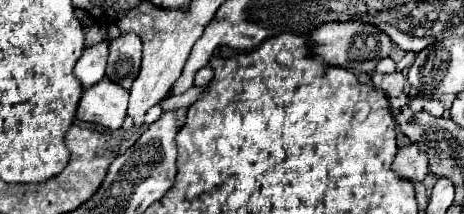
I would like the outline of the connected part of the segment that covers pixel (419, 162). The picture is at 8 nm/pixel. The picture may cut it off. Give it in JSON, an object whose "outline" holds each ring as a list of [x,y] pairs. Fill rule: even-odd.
{"outline":[[[409,144],[397,150],[395,160],[393,160],[393,170],[403,176],[409,178],[413,182],[423,180],[427,174],[427,156],[425,152],[419,150],[419,144]]]}

